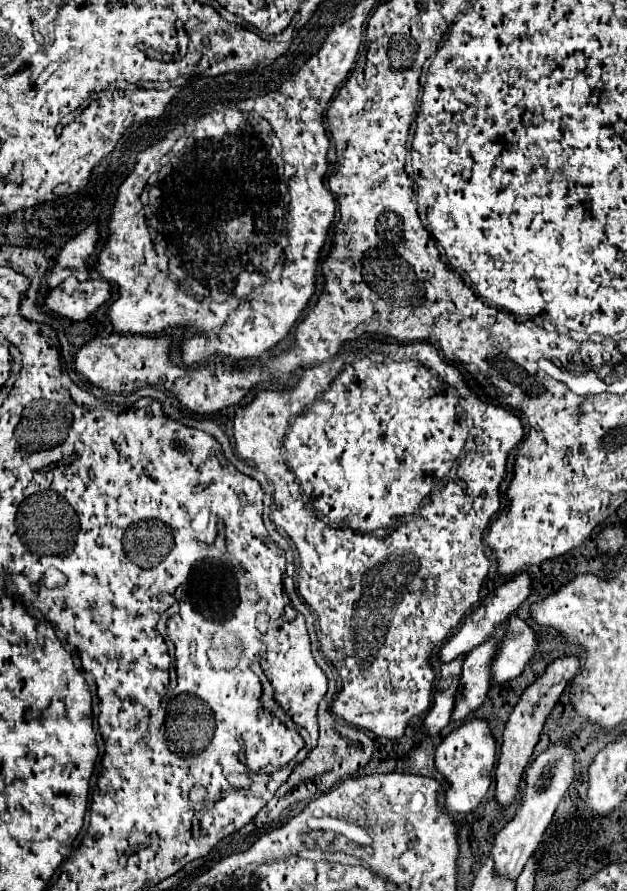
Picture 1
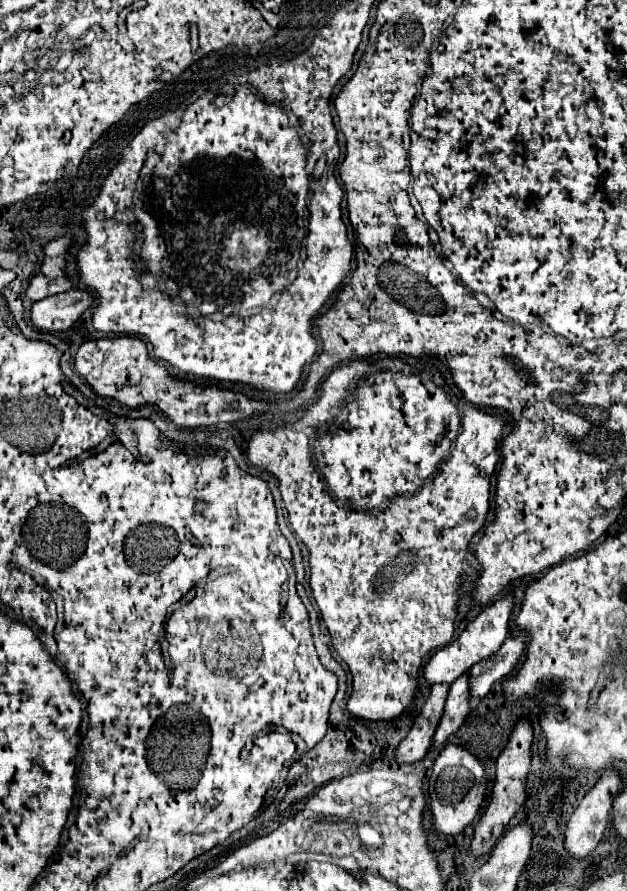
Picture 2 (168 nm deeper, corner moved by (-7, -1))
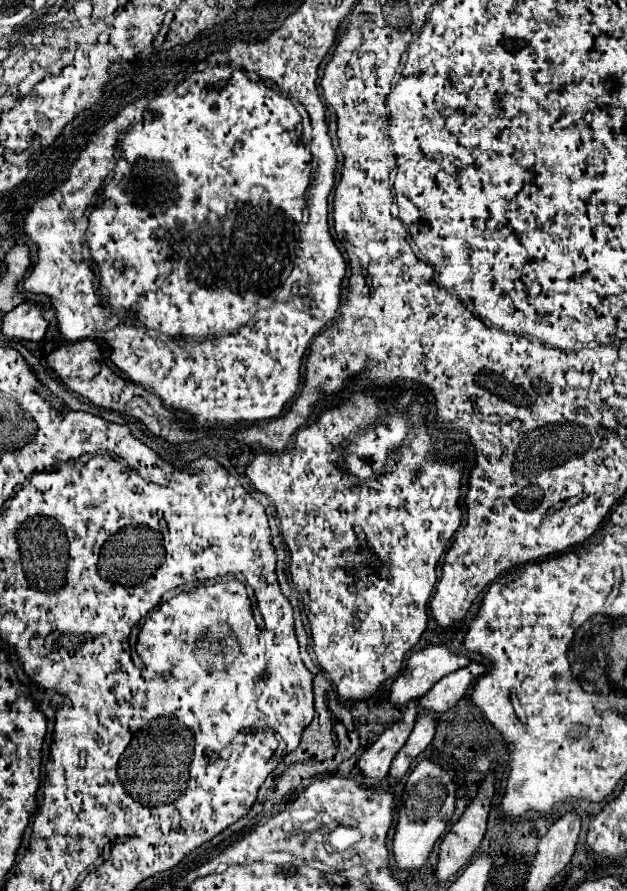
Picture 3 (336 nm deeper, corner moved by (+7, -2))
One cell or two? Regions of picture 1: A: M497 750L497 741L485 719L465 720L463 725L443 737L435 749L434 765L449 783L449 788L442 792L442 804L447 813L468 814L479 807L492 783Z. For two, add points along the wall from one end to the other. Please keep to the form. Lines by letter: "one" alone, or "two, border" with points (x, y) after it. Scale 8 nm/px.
A: one

